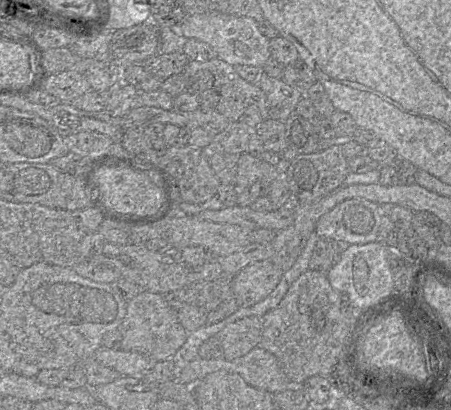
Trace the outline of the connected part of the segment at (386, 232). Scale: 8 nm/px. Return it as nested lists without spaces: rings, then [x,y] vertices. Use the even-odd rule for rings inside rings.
[[[350,198],[337,204],[317,221],[315,233],[320,238],[333,239],[345,244],[385,243],[389,248],[394,223],[385,216],[379,204],[364,198]]]

